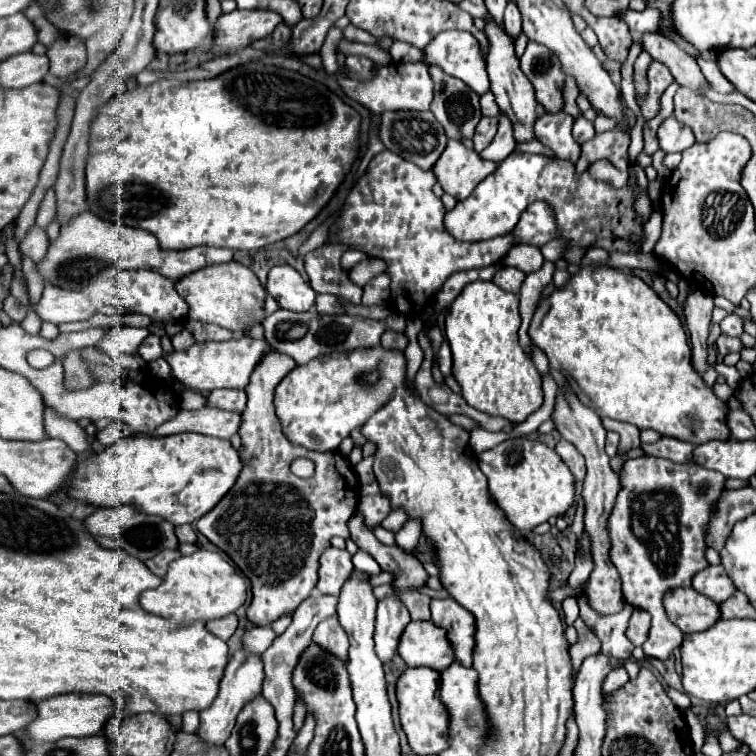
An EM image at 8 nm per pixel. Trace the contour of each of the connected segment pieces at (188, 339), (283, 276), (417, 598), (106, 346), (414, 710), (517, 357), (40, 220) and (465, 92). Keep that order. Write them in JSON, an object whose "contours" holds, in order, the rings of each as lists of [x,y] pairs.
{"contours":[[[[184,329],[184,331],[176,333],[176,335],[172,335],[172,345],[174,345],[176,351],[182,351],[182,349],[188,349],[190,345],[194,345],[194,339],[192,339],[192,335]]],[[[288,265],[270,269],[266,291],[276,299],[280,309],[288,309],[296,313],[312,309],[316,299],[314,289],[300,277],[296,269]]],[[[398,591],[396,597],[404,603],[412,619],[430,619],[430,597],[418,591]]],[[[114,327],[106,333],[104,339],[100,339],[94,347],[102,353],[108,353],[110,349],[130,353],[134,355],[138,349],[138,343],[148,337],[148,329],[136,329],[136,327]]],[[[430,667],[406,669],[396,685],[396,695],[400,703],[400,723],[408,737],[408,743],[416,755],[434,755],[448,749],[448,725],[450,717],[440,699],[440,673]]],[[[492,281],[468,283],[448,307],[446,315],[446,339],[452,349],[452,375],[462,387],[464,401],[486,415],[500,415],[508,421],[522,423],[530,413],[534,413],[542,405],[544,395],[540,373],[536,371],[532,359],[518,345],[518,327],[518,295],[504,293],[500,287],[492,285]]],[[[50,187],[50,189],[46,191],[46,195],[44,195],[44,201],[42,201],[40,209],[38,209],[36,223],[38,223],[42,229],[46,229],[46,225],[52,221],[54,213],[56,213],[56,195],[54,195],[54,187]]],[[[430,65],[428,71],[434,81],[434,101],[430,111],[440,121],[448,137],[470,139],[472,129],[476,129],[482,117],[478,103],[480,97],[464,85],[464,81],[446,75],[438,65]]]]}

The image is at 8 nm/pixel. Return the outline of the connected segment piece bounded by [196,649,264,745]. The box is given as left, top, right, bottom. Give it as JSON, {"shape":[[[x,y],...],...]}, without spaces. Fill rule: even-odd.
{"shape":[[[242,649],[234,653],[234,657],[228,661],[222,683],[220,683],[220,693],[214,699],[214,703],[204,709],[200,713],[200,727],[198,727],[198,737],[202,741],[206,741],[208,745],[224,745],[226,739],[232,733],[232,727],[236,723],[236,713],[240,713],[240,709],[244,707],[244,701],[260,695],[260,681],[264,679],[262,673],[262,659],[260,657],[252,657],[248,653],[244,653]]]}

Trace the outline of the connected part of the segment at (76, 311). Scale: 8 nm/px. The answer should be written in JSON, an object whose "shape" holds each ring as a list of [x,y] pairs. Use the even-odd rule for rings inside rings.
{"shape":[[[46,285],[34,311],[42,321],[60,325],[68,321],[90,319],[98,309],[82,291],[68,291],[56,289],[56,285]]]}

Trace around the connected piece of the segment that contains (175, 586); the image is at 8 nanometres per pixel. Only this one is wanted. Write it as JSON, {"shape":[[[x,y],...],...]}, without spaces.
{"shape":[[[198,549],[194,555],[172,561],[162,583],[156,589],[148,589],[140,595],[140,607],[152,615],[174,619],[178,623],[212,621],[226,617],[244,605],[246,591],[246,579],[232,563],[228,563],[220,553]]]}

